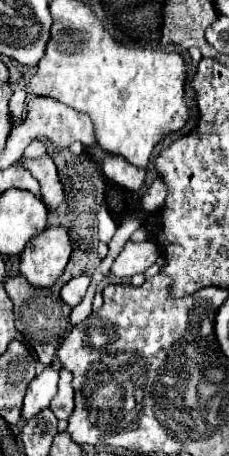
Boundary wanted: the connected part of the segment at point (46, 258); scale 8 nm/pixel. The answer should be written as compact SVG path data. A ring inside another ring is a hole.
M48 227L20 255L20 275L34 287L52 287L62 275L70 251L68 233L62 227Z

